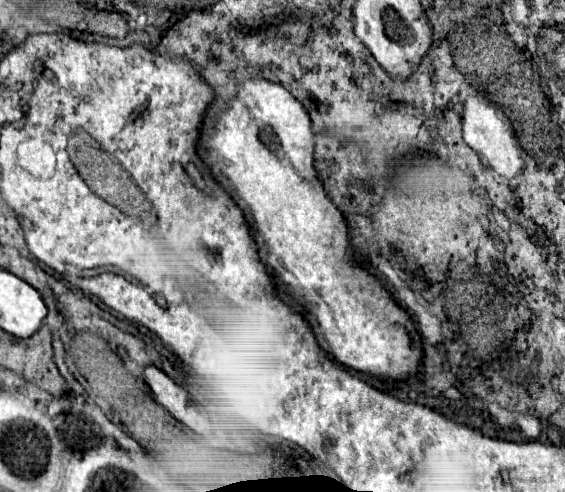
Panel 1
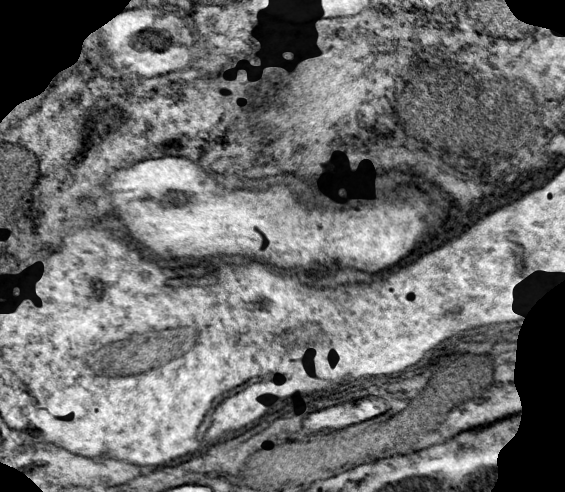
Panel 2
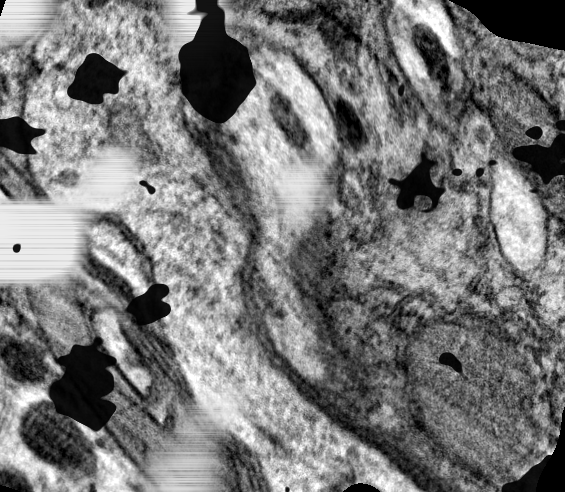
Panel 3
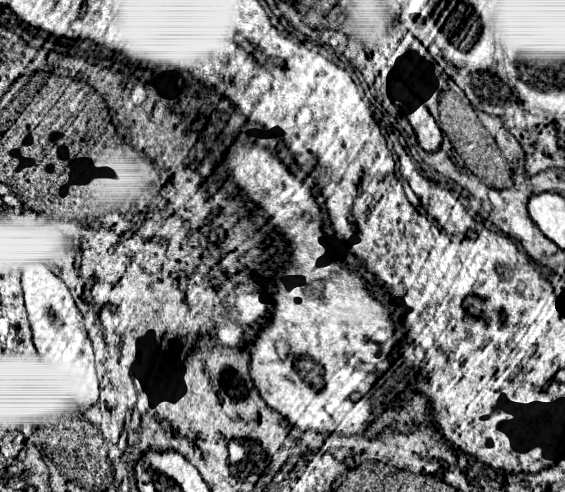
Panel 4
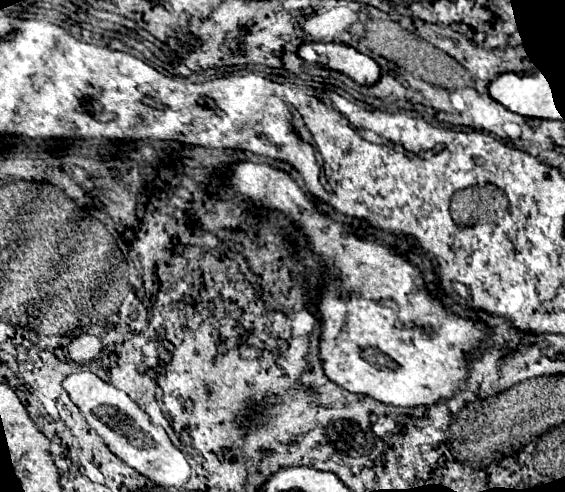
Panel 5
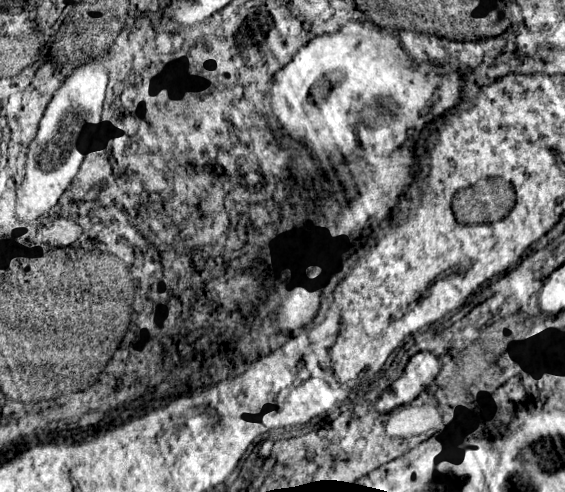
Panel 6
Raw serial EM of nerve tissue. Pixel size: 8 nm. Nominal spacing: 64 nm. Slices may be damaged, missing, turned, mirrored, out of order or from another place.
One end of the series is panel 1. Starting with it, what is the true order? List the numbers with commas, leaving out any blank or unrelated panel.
1, 2, 3, 4, 5, 6

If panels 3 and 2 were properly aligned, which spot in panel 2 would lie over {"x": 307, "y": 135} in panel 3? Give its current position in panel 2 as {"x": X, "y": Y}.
{"x": 171, "y": 188}

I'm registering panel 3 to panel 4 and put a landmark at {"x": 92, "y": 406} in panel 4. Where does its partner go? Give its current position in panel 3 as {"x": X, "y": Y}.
{"x": 497, "y": 149}

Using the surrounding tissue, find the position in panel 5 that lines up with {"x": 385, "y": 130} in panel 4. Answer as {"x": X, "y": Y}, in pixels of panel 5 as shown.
{"x": 314, "y": 92}

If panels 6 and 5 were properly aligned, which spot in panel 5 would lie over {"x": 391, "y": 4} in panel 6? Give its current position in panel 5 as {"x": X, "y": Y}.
{"x": 484, "y": 423}

